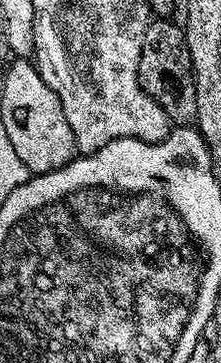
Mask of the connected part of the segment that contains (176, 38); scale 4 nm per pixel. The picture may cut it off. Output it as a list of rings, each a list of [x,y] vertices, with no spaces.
[[[170,17],[155,18],[146,30],[146,44],[140,53],[138,77],[142,80],[148,97],[152,97],[160,105],[160,109],[168,113],[171,124],[190,125],[198,118],[194,70],[188,57],[186,32],[172,20]]]

